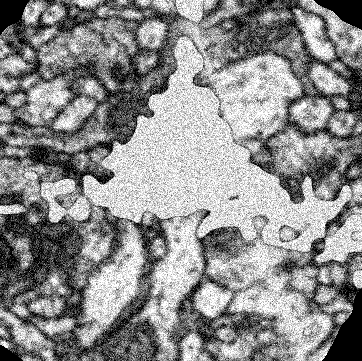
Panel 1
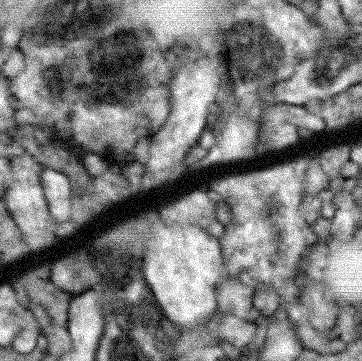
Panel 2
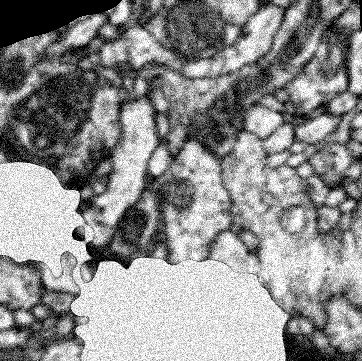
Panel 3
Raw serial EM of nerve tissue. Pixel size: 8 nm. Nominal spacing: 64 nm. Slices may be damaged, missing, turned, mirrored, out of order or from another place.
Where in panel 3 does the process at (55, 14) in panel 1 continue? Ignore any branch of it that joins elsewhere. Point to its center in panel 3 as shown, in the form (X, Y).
(1, 318)

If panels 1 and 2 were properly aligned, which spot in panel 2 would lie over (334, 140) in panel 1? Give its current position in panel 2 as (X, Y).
(270, 280)

